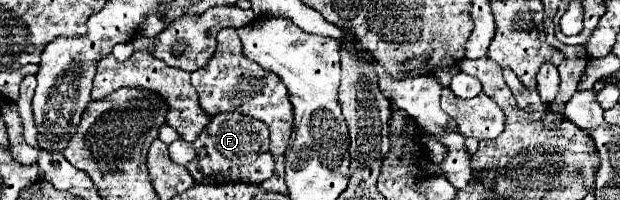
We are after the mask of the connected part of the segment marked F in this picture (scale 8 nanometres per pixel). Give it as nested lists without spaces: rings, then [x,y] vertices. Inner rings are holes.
[[[222,112],[212,116],[210,124],[194,140],[196,158],[186,166],[198,184],[246,182],[260,184],[274,174],[274,158],[268,152],[268,128],[240,112]]]

